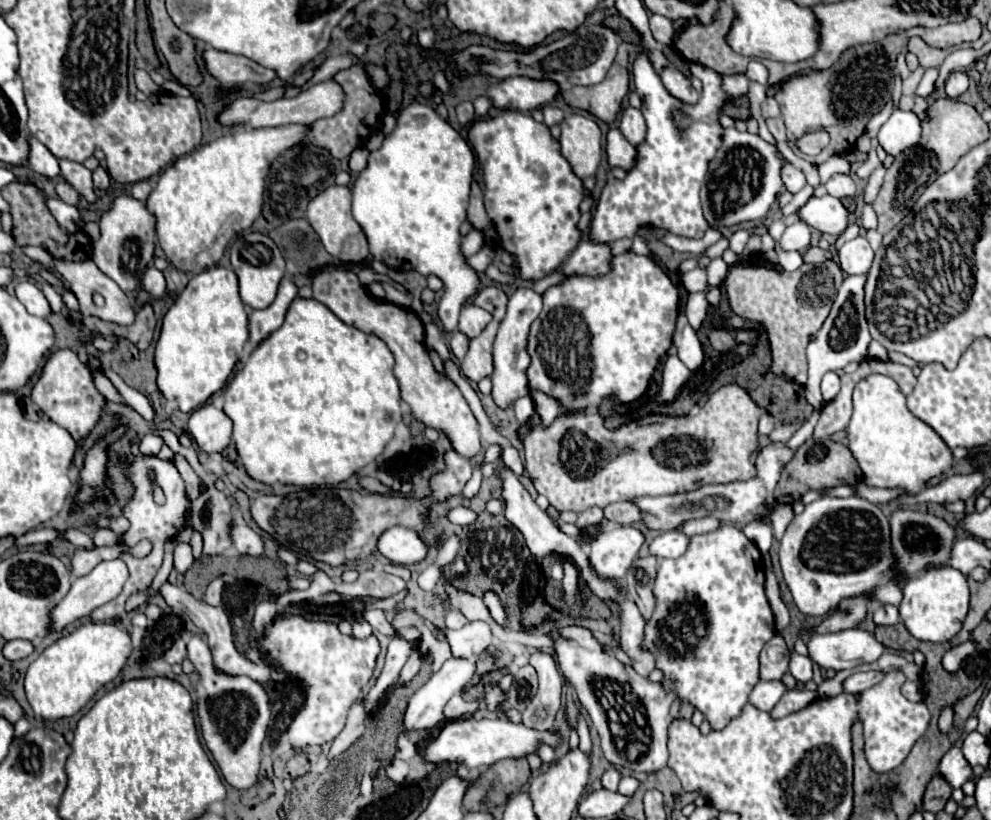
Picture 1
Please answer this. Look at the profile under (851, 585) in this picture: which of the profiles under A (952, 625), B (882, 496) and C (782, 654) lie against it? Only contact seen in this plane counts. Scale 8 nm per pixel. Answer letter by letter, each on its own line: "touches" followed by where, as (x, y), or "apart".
A: touches (901, 594)
B: touches (869, 500)
C: apart

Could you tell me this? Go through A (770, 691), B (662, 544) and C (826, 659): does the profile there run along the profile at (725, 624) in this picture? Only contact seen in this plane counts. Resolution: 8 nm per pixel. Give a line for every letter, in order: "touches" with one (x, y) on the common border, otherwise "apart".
A: touches (752, 688)
B: touches (678, 556)
C: apart

